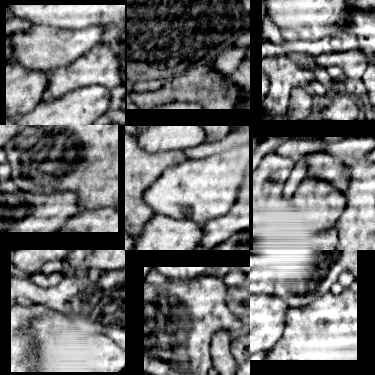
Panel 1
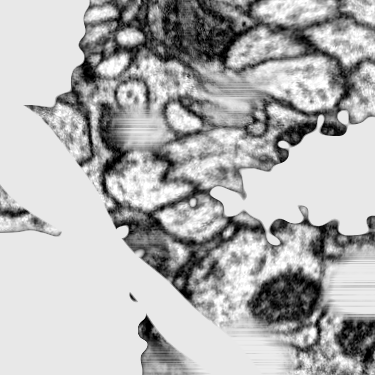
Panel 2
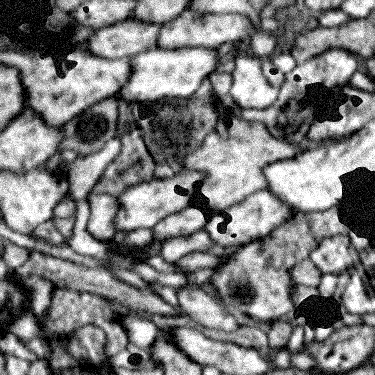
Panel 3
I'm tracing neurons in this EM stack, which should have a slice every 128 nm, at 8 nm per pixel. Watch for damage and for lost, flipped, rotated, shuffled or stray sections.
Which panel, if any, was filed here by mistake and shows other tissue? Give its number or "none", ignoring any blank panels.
none

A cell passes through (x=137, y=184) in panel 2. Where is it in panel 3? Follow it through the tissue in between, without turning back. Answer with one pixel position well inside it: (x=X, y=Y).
(x=317, y=179)

